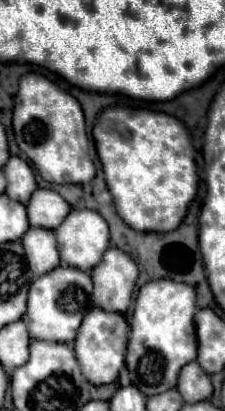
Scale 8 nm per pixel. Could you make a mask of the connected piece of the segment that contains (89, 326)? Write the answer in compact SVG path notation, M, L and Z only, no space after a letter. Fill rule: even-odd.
M91 309L91 313L87 313L75 341L75 353L87 381L91 381L93 385L107 385L117 379L119 369L125 365L127 333L129 325L121 313L107 313L103 309Z

